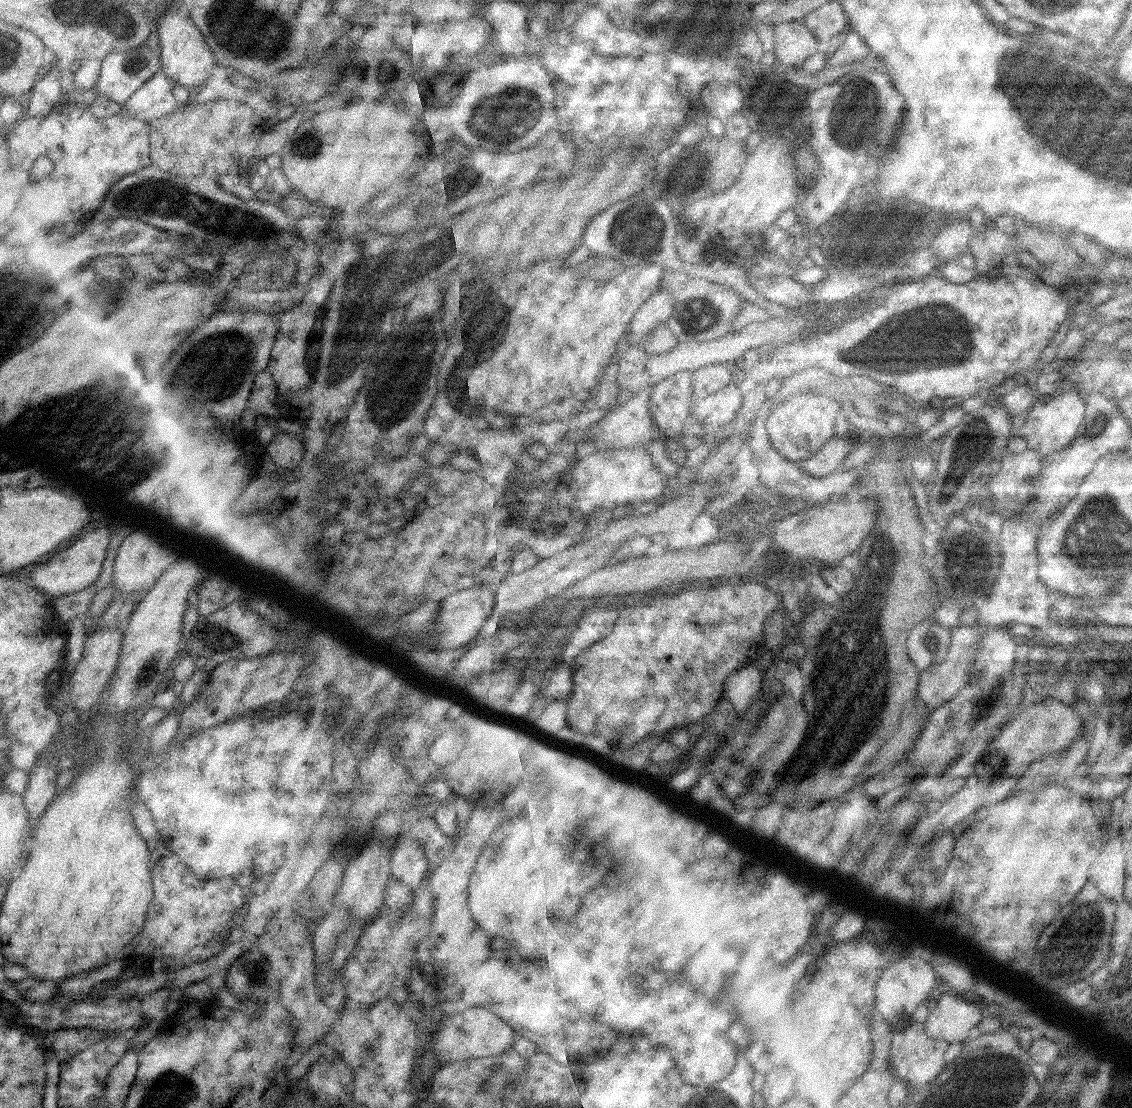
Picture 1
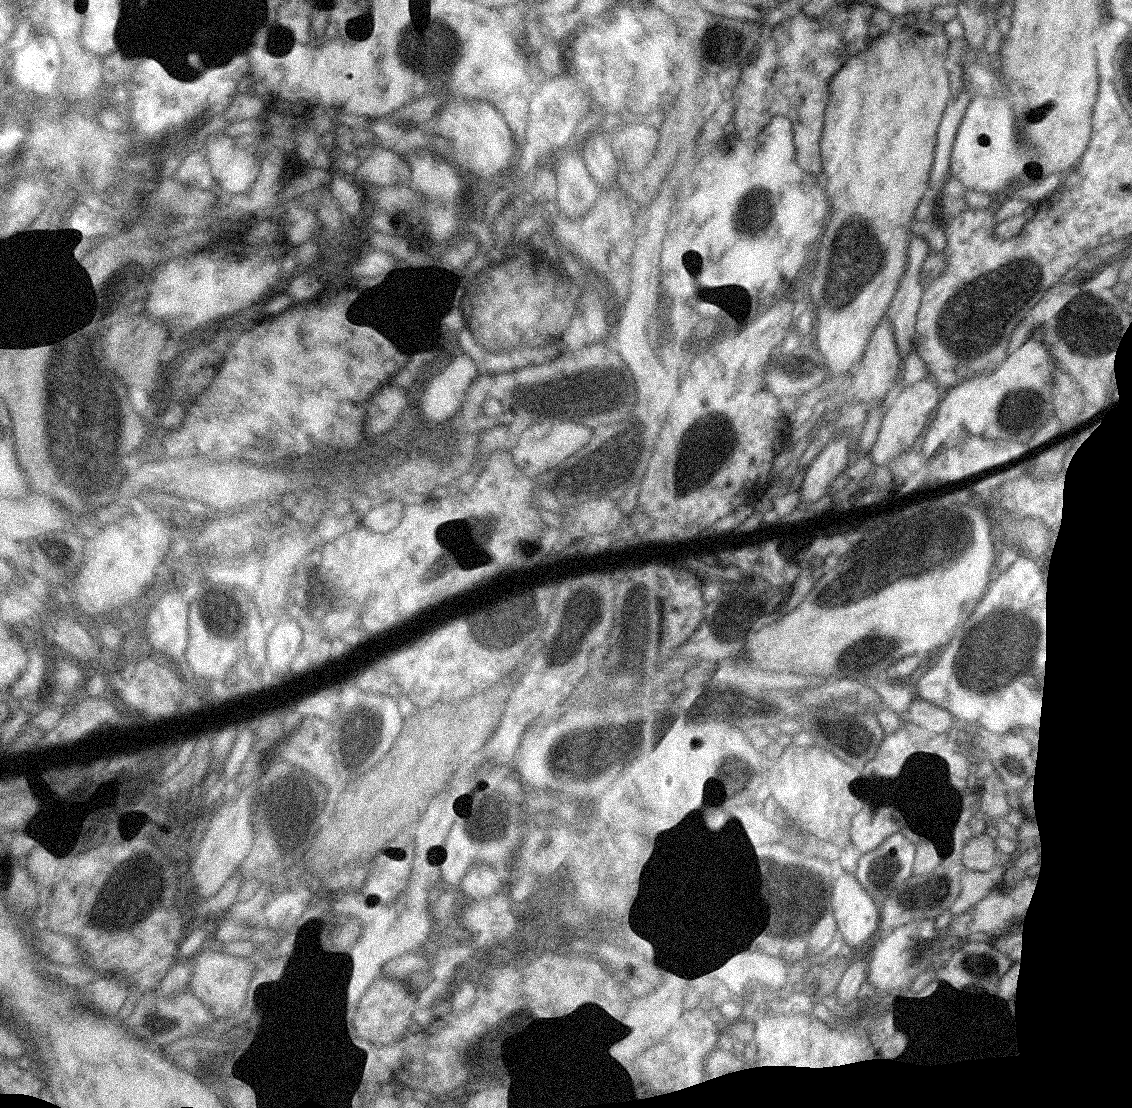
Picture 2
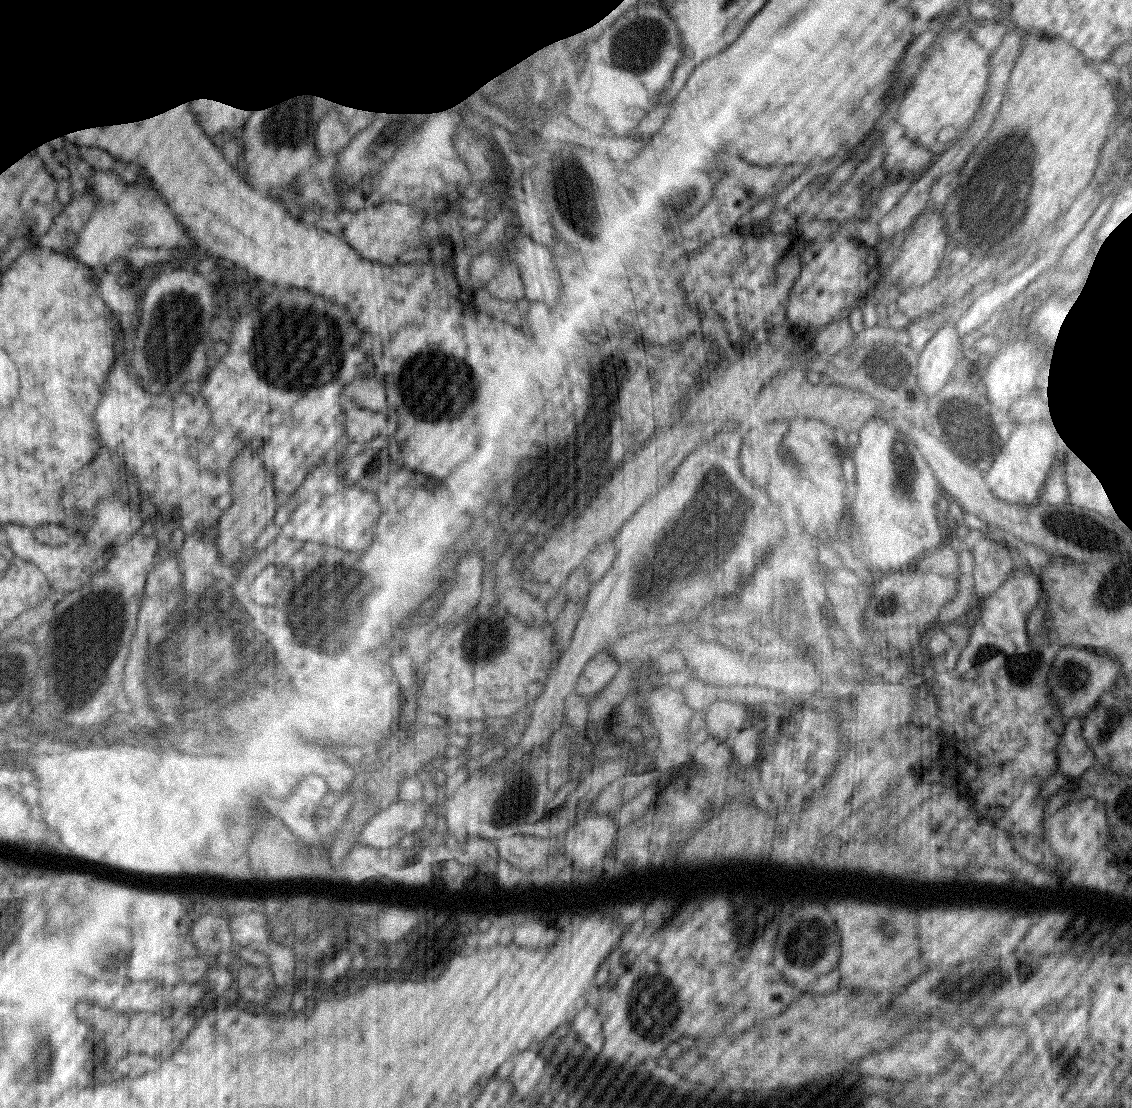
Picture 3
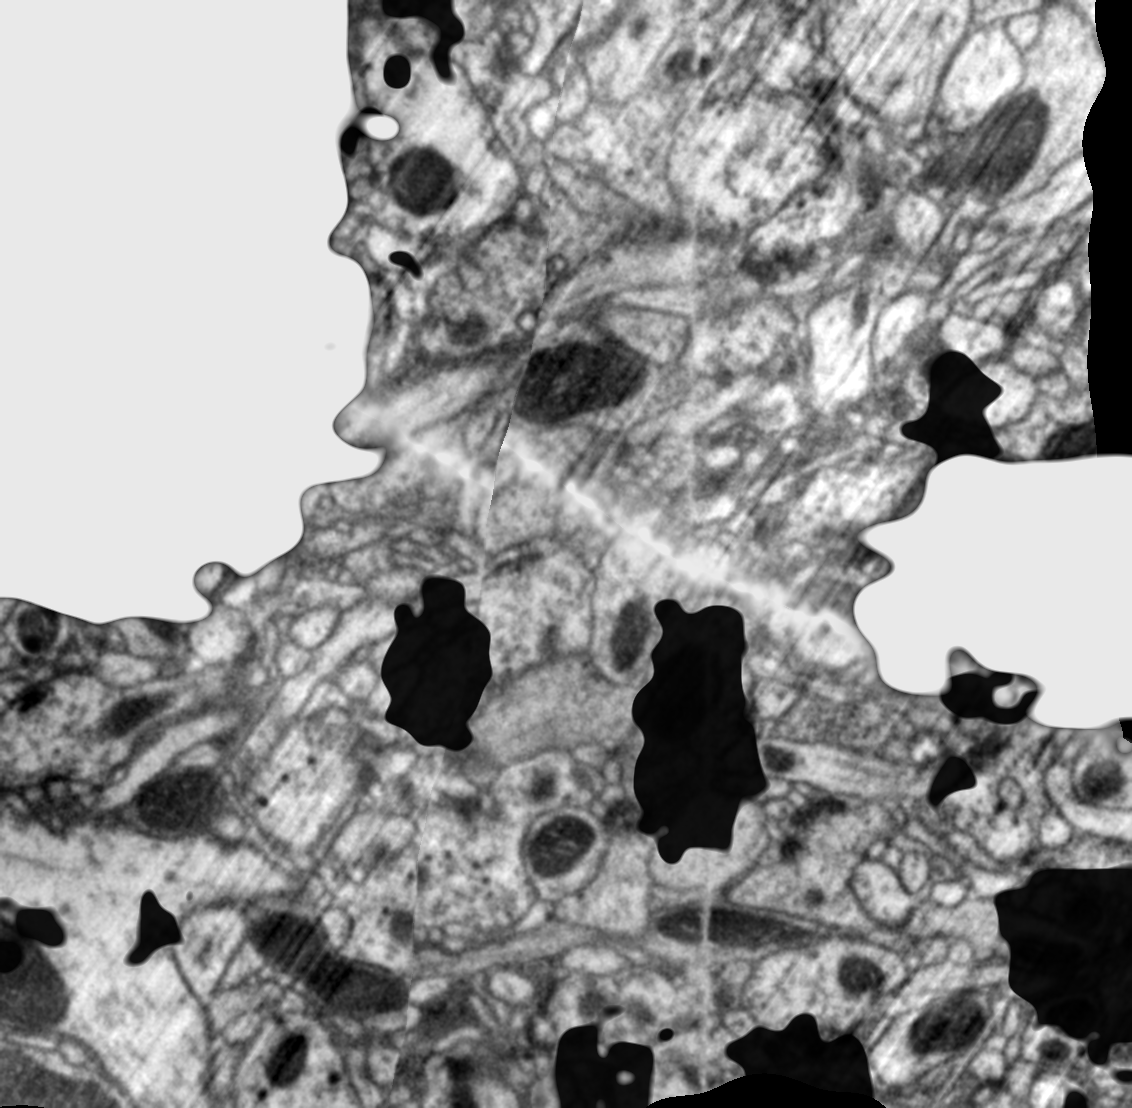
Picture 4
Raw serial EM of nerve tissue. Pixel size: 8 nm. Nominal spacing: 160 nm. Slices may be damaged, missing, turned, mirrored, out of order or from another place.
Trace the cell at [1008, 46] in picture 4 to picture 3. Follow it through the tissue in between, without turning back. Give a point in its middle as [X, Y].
[942, 107]

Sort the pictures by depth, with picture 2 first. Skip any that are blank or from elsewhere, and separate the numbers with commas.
2, 1, 4, 3

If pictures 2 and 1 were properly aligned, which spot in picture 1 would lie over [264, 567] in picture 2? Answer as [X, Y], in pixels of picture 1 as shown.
[735, 476]

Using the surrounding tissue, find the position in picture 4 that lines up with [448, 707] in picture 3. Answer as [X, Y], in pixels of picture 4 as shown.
[342, 500]

